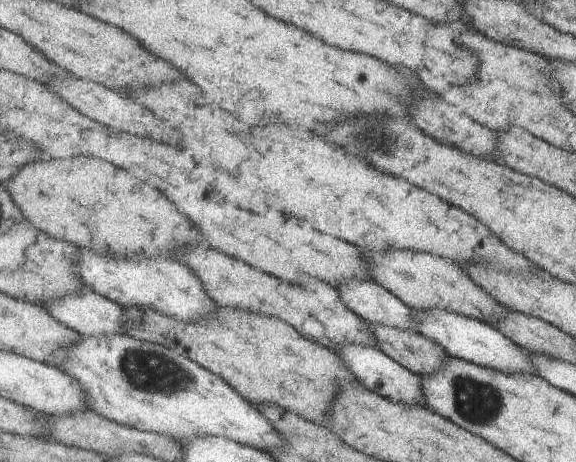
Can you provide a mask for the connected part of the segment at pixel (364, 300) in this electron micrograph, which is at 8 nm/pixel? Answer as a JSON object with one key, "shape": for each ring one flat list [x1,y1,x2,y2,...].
{"shape":[[372,279,346,282,340,286,339,293,345,306,371,325,384,324,411,333,417,331,415,309,409,308,399,297]]}

